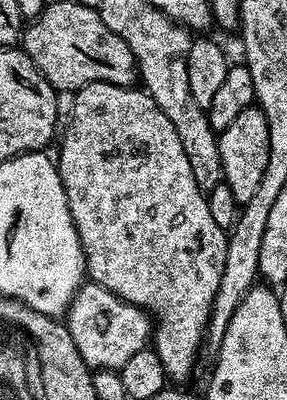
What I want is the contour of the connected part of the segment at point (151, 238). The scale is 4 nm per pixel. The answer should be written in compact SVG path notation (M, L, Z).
M89 82L74 95L75 103L71 106L71 119L67 127L62 127L63 143L59 146L57 165L61 184L65 188L65 196L69 200L69 212L73 216L73 224L77 228L79 243L83 249L85 274L98 286L113 292L123 302L140 306L153 319L153 348L157 356L161 356L161 364L165 364L168 379L175 384L183 384L195 370L195 361L199 358L199 345L204 345L207 325L211 319L213 300L217 296L217 284L221 284L221 272L225 272L225 248L228 231L217 226L210 212L208 195L193 180L193 168L189 168L189 156L185 156L185 148L181 148L181 136L177 136L177 128L173 128L173 120L161 112L159 105L147 95L142 88L118 86L108 82Z

